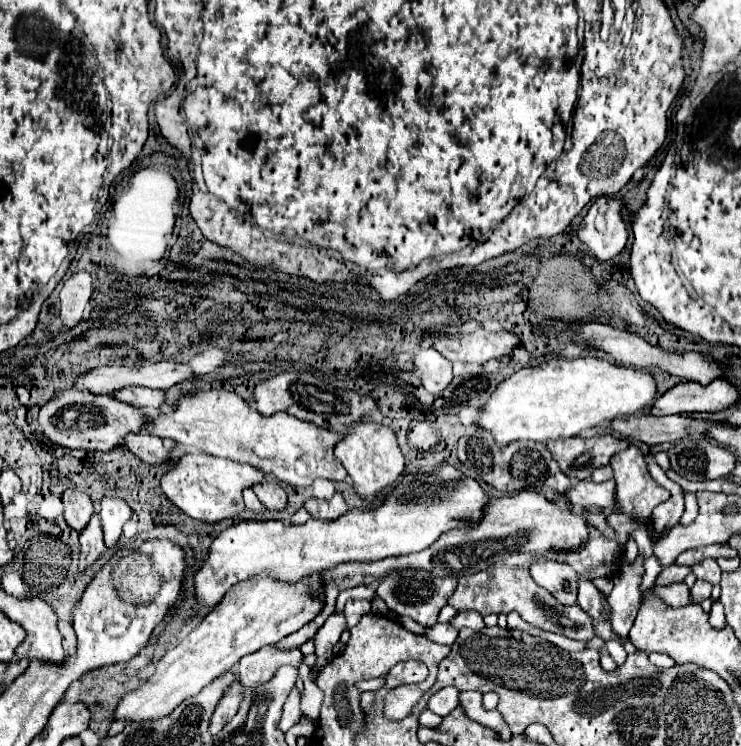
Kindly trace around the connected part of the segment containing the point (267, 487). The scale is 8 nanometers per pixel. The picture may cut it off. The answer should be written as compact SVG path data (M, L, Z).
M277 482L257 484L257 486L253 486L253 492L265 504L267 510L285 510L285 506L287 506L287 494Z

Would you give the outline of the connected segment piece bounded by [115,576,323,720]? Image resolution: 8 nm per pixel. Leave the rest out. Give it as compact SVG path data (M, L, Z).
M255 576L235 584L225 594L223 602L209 612L193 632L157 662L155 674L121 700L115 718L155 720L171 714L185 698L195 696L217 676L235 668L243 656L253 654L263 646L277 644L281 638L311 622L323 608L323 600L309 598L309 588L319 590L321 586L319 578L303 578L297 584L285 584L267 576Z

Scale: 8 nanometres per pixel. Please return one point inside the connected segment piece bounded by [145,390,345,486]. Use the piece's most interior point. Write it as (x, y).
(220, 423)

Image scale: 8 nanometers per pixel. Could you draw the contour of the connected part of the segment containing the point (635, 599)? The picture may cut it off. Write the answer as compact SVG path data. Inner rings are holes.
M639 556L633 566L623 566L619 570L619 574L613 578L615 588L607 596L607 604L611 608L611 616L609 616L611 630L623 638L629 634L631 624L633 624L639 604L641 604L639 584L641 584L643 572L645 572L643 558Z

